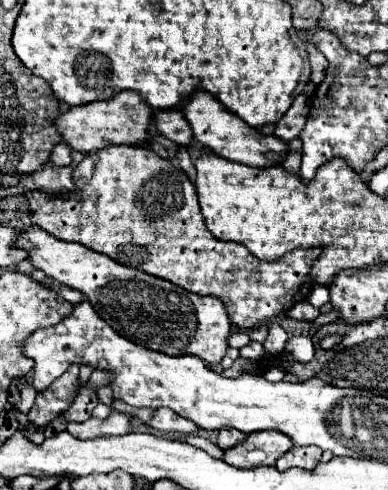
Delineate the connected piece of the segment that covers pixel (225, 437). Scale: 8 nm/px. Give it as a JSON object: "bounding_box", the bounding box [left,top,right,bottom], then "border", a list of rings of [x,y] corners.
{"bounding_box":[217,428,245,450],"border":[[[221,428],[221,430],[219,430],[219,440],[217,440],[217,444],[219,444],[221,450],[227,450],[227,448],[235,446],[237,442],[241,442],[243,438],[245,438],[245,434],[243,434],[243,432],[237,432],[235,428]]]}

